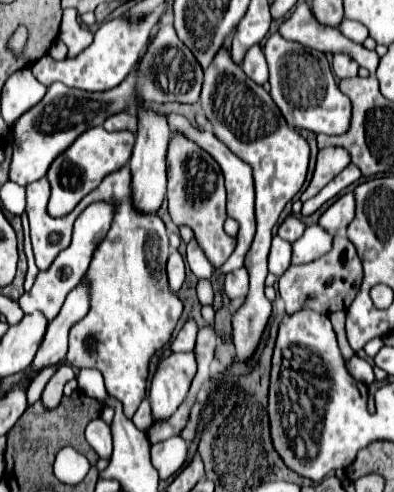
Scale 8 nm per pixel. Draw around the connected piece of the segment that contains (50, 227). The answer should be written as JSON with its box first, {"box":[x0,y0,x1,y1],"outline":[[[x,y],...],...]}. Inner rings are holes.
{"box":[26,165,182,419],"outline":[[[126,165],[110,175],[88,193],[74,211],[64,217],[50,217],[47,211],[50,197],[48,179],[42,177],[26,187],[26,215],[30,219],[32,245],[36,255],[36,265],[40,271],[46,271],[56,255],[70,245],[72,239],[72,221],[96,201],[114,205],[114,221],[110,231],[94,251],[88,273],[82,283],[90,285],[90,313],[74,327],[70,327],[70,349],[66,361],[76,367],[92,367],[104,375],[106,391],[118,399],[124,407],[124,415],[132,419],[140,401],[146,397],[146,379],[148,379],[148,361],[154,351],[162,349],[176,327],[178,317],[182,315],[182,301],[170,293],[166,283],[166,259],[168,259],[168,235],[164,221],[154,213],[138,213],[130,201],[130,169]],[[58,231],[62,239],[58,243],[48,243],[48,233]],[[94,339],[94,347],[88,347],[86,341]]]}

